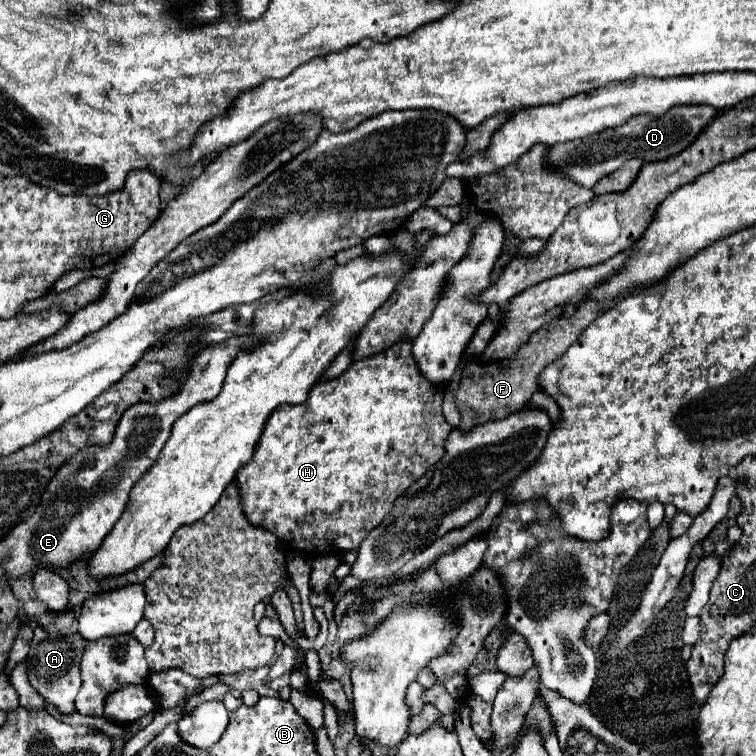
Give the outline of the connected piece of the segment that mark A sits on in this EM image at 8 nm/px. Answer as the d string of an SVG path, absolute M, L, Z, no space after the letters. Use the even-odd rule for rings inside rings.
M43 625L35 629L35 637L31 641L31 649L27 655L27 677L31 687L49 701L59 713L71 715L75 713L75 697L81 689L81 653L85 649L85 637L81 633L57 633L57 631L43 631Z

